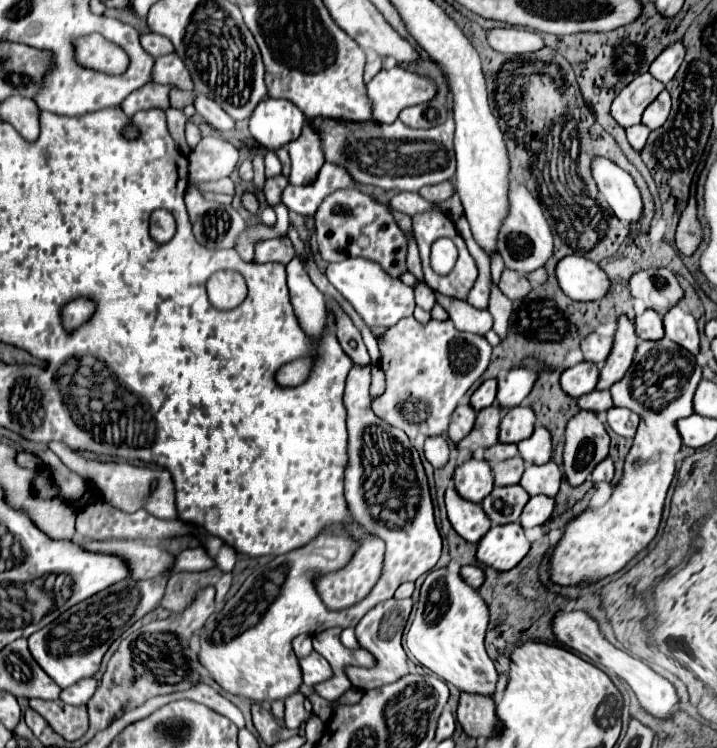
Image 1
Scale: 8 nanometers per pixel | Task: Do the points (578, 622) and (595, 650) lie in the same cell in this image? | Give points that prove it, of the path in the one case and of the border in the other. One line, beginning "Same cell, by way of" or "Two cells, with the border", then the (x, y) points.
Same cell, by way of (579, 636)

